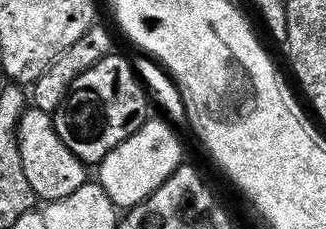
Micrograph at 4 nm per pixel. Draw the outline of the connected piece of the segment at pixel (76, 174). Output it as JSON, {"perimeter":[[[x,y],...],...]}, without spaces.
{"perimeter":[[[26,107],[21,112],[17,124],[17,146],[19,159],[23,163],[23,175],[27,175],[27,183],[31,183],[34,198],[41,200],[42,197],[42,202],[45,203],[63,199],[87,182],[86,162],[78,159],[71,151],[71,147],[67,147],[67,143],[59,139],[50,114]]]}

